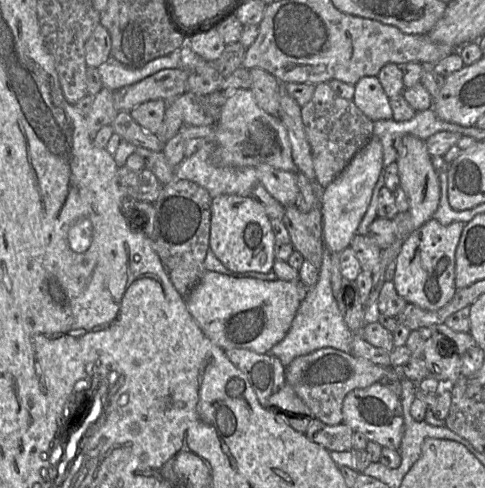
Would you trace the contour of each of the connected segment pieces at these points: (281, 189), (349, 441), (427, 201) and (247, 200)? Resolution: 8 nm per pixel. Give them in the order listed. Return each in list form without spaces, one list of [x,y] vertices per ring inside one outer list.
[[[267,164],[256,168],[259,183],[284,207],[295,205],[298,196],[297,172],[287,172]]]
[[[313,419],[305,435],[328,451],[347,452],[354,450],[353,433],[353,430],[343,423],[329,426],[318,419]]]
[[[407,134],[402,137],[397,159],[400,187],[408,198],[411,215],[411,231],[414,231],[432,219],[440,200],[440,183],[432,165],[432,158],[427,151],[424,140]]]
[[[223,194],[212,200],[209,248],[233,272],[272,271],[275,236],[264,207],[251,196]]]

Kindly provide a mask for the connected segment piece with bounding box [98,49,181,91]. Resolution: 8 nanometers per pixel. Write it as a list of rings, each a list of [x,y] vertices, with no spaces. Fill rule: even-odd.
[[[177,49],[166,56],[148,62],[140,68],[131,69],[110,56],[102,67],[98,67],[98,71],[104,75],[109,90],[114,91],[137,83],[163,69],[178,68],[180,58],[180,49]]]

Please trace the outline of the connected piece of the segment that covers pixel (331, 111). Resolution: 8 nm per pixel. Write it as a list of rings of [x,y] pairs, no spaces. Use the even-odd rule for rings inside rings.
[[[328,82],[316,84],[311,100],[301,108],[301,117],[311,147],[316,181],[325,188],[370,141],[374,122],[352,100],[338,96]]]

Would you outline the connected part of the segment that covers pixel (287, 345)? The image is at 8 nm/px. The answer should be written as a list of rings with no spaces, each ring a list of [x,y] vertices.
[[[324,247],[322,265],[316,285],[308,290],[292,321],[289,331],[281,342],[270,349],[269,355],[277,357],[282,365],[287,367],[295,358],[326,347],[351,353],[351,344],[354,335],[344,322],[342,314],[338,309],[336,298],[333,295],[330,258]]]

